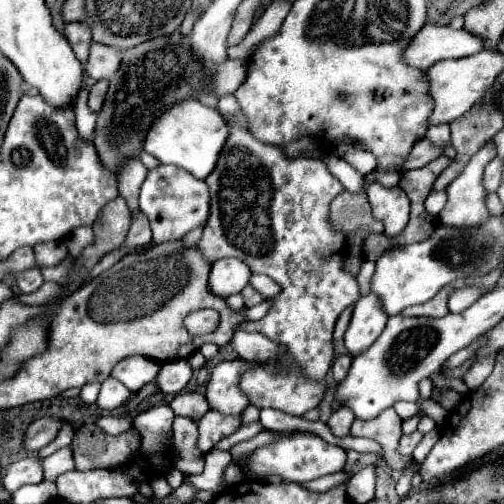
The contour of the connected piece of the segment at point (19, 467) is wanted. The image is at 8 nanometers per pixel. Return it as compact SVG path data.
M29 455L17 463L11 463L5 471L3 477L3 485L7 491L17 491L21 485L27 483L41 483L43 481L43 467L41 467L43 459L39 459L37 455Z

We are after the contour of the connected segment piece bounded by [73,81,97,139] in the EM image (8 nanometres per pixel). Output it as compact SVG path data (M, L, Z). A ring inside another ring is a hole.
M83 81L81 83L81 89L75 97L75 115L77 115L77 129L79 129L79 135L85 137L85 139L93 139L93 133L95 133L95 121L97 121L97 115L87 107L87 83Z

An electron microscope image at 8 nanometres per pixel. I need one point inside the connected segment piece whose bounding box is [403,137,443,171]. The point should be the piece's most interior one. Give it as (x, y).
(424, 152)

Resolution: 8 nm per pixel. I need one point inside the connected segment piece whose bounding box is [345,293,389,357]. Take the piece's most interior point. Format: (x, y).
(368, 320)

